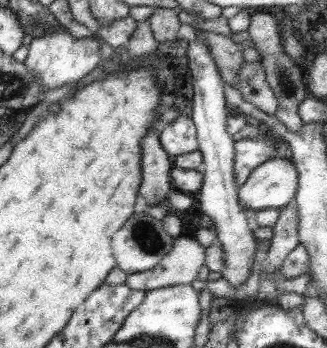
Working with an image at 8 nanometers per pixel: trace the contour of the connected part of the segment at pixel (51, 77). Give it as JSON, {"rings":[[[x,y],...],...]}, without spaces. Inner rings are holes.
{"rings":[[[60,28],[54,31],[54,34],[33,39],[29,44],[28,53],[22,61],[33,74],[40,79],[43,92],[65,86],[65,84],[74,85],[79,78],[89,74],[97,63],[101,60],[101,52],[98,42],[91,38],[74,39],[65,30]]]}

